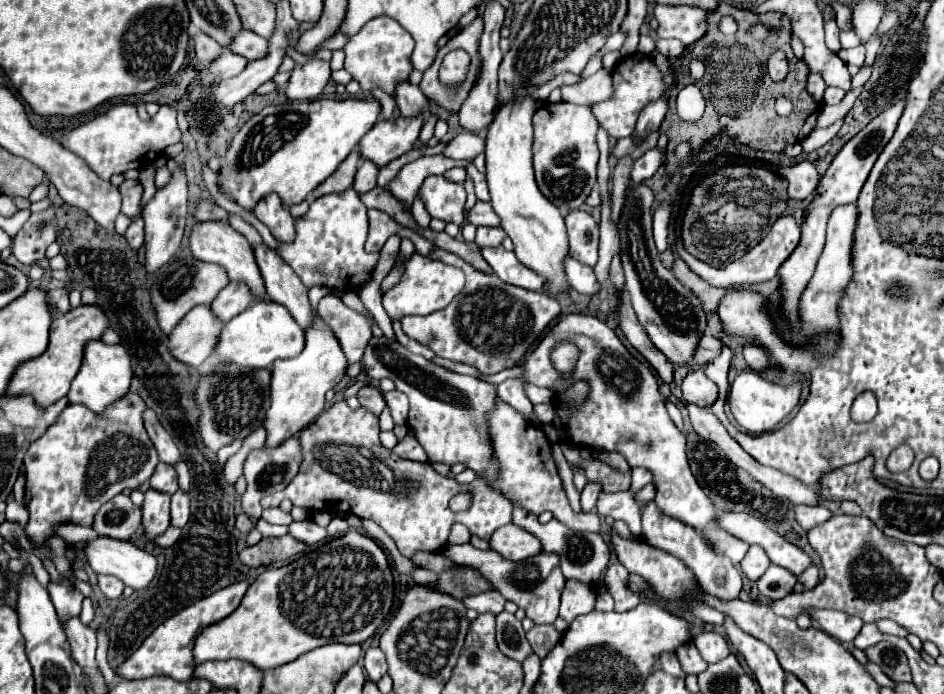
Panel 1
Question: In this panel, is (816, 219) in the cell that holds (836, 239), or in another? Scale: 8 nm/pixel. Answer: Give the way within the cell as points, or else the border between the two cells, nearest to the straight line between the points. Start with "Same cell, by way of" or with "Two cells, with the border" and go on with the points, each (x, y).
Two cells, with the border (799, 310), (799, 302), (803, 290), (814, 276), (815, 266), (818, 264), (820, 255), (825, 247), (827, 224), (830, 215), (836, 207), (856, 204)

